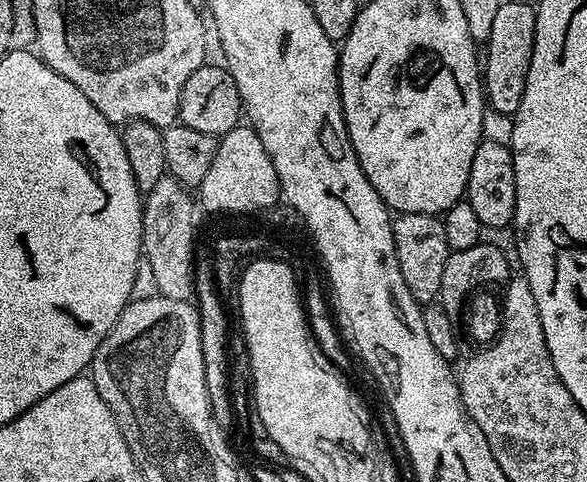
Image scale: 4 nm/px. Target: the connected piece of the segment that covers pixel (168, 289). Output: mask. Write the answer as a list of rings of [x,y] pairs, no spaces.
[[[169,176],[157,181],[156,188],[145,191],[142,203],[142,253],[150,265],[154,286],[163,298],[190,302],[194,292],[194,210],[191,191]]]

